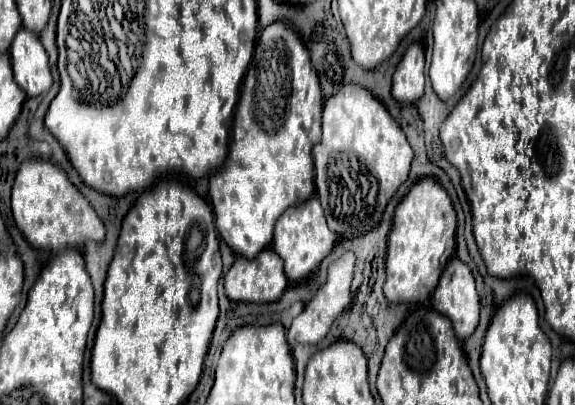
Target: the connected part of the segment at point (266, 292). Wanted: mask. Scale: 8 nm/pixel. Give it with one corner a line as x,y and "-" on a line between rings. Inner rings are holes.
273,249
261,251
255,259
237,257
225,275
225,295
237,303
273,303
287,285
281,259

